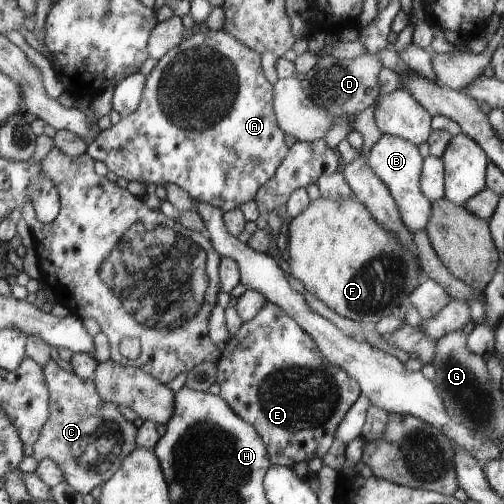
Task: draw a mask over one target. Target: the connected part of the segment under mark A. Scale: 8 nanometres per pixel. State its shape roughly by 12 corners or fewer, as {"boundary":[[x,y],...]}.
{"boundary":[[183,39],[86,148],[226,211],[287,158],[260,53]]}

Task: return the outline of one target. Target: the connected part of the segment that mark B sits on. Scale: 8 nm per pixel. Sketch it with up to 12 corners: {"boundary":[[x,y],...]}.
{"boundary":[[382,134],[368,152],[413,234],[434,205],[418,146]]}

